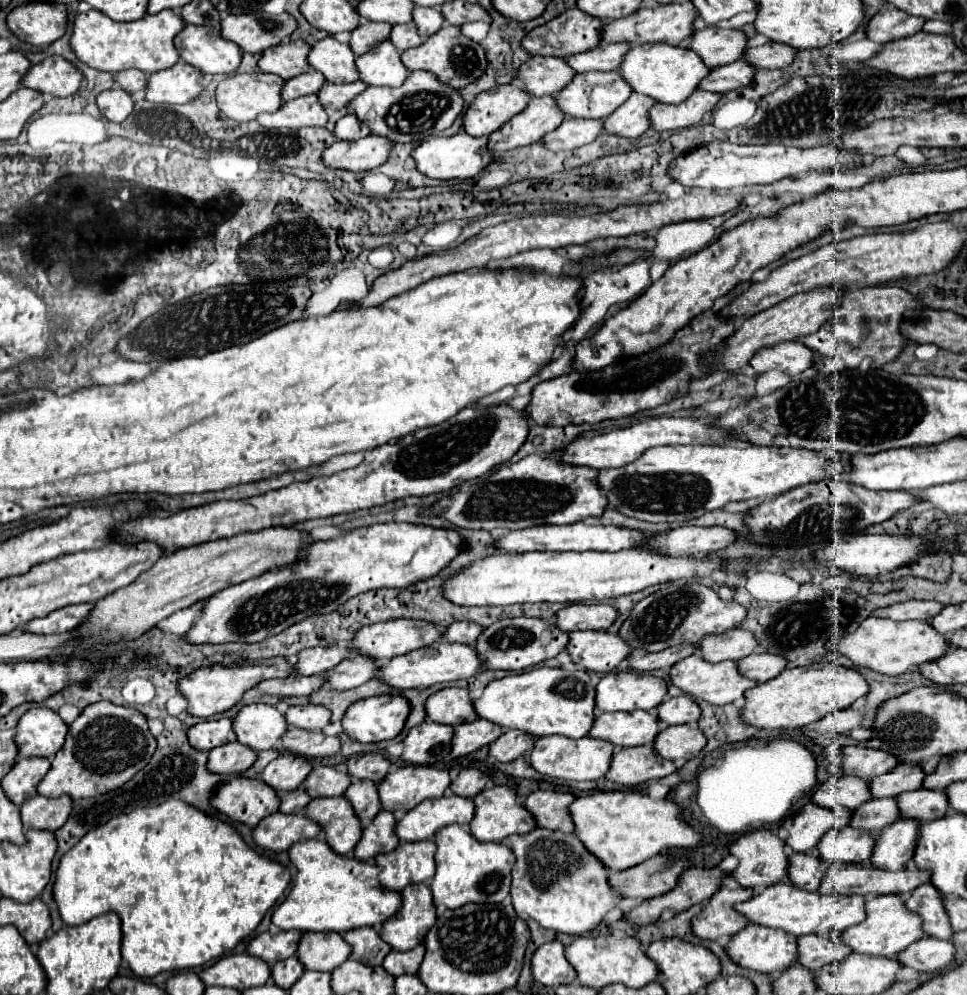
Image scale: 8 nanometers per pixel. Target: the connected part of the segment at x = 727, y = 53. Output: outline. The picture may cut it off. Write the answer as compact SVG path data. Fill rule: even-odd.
M708 27L704 31L696 31L688 47L696 51L708 67L716 69L742 59L746 55L746 45L748 37L738 29Z

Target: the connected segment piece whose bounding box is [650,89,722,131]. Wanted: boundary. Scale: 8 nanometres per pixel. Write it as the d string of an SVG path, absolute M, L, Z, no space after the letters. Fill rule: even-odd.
M698 89L684 103L678 103L678 105L656 103L650 109L652 129L672 131L672 129L684 129L684 127L696 125L702 121L706 113L710 113L716 107L720 99L722 99L722 93L710 93L710 91Z

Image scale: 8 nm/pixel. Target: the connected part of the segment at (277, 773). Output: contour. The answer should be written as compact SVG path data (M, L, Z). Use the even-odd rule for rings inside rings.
M280 755L278 759L266 765L266 769L260 773L260 779L272 785L278 793L286 793L286 791L298 789L306 781L310 771L312 771L312 765L306 757Z

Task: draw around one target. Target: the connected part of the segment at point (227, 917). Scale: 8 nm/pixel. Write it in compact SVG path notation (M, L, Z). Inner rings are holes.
M180 799L154 807L140 807L110 819L92 831L60 859L54 883L54 899L66 925L82 925L112 909L122 919L122 957L140 977L162 971L192 969L232 951L256 931L266 911L290 885L290 869L260 855L226 821L218 821Z

